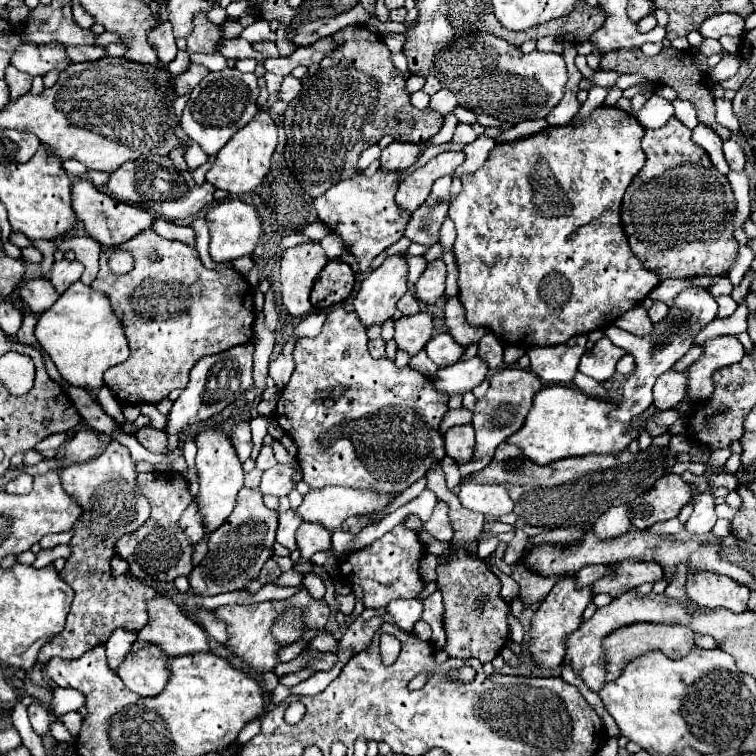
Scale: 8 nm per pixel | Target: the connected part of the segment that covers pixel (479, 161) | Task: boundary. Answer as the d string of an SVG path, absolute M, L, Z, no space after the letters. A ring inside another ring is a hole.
M481 134L475 142L465 144L463 152L467 154L467 160L455 170L452 176L455 178L467 174L467 172L477 172L485 164L485 160L489 158L489 152L495 148L495 144L497 142L485 134Z

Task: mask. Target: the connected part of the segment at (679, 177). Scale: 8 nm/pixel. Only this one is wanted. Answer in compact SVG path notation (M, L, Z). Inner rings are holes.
M671 116L661 128L645 130L643 152L647 160L639 176L635 176L629 184L621 204L621 222L631 252L649 272L655 272L659 280L691 278L699 274L727 274L739 252L739 244L733 238L733 218L737 204L731 184L727 176L717 172L707 152L691 140L691 132L693 130L675 116Z

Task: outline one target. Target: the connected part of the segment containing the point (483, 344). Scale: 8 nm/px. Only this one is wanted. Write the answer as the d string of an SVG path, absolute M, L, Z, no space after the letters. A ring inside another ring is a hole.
M487 332L487 334L485 334L485 338L481 338L477 346L479 346L477 356L481 356L481 358L487 362L487 366L489 366L491 370L495 370L495 368L499 368L499 366L501 366L501 358L503 358L503 344L499 342L499 338L497 338L495 334Z

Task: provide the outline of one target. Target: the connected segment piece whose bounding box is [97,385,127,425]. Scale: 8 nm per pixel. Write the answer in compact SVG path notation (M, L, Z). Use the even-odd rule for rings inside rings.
M103 386L97 393L97 400L103 410L112 418L116 420L119 425L124 425L127 420L125 420L122 413L121 405L119 404L117 398L115 398L113 392Z

